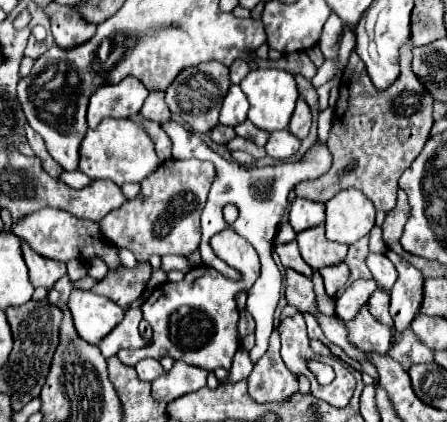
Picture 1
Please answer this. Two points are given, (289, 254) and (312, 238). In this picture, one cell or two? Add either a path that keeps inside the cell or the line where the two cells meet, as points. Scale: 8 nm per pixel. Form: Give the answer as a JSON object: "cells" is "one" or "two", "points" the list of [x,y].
{"cells":"two","points":[[296,241],[298,243],[299,251],[301,252],[301,257],[303,257],[303,259],[314,270]]}

